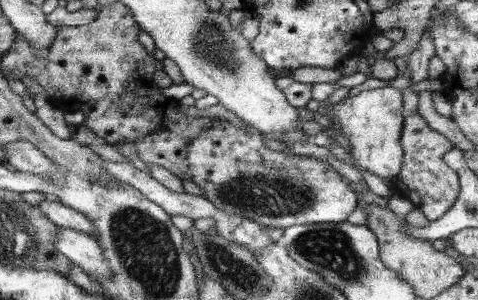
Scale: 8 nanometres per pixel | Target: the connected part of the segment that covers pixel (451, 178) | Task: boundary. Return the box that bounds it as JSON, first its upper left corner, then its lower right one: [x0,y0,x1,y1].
[393,112,460,221]

